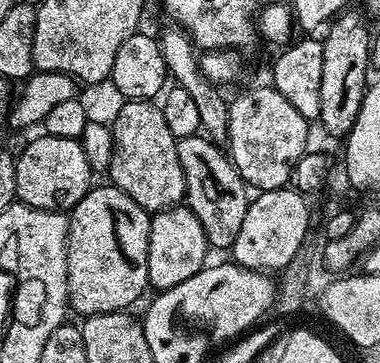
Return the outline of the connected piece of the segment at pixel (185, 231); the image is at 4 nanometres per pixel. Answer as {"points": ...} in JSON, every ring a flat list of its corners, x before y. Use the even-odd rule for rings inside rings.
{"points":[[177,204,159,210,151,217,148,232,148,283,155,291,170,290,176,284,196,276,207,265,208,243,200,220,191,212,189,206]]}

